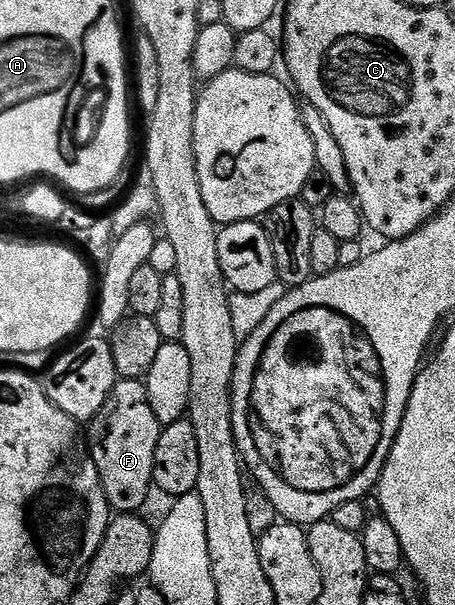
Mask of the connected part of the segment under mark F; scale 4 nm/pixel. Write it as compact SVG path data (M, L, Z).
M135 379L118 382L89 430L96 439L91 457L101 468L108 504L119 513L138 512L147 494L153 491L156 447L162 431L147 399L146 386Z

